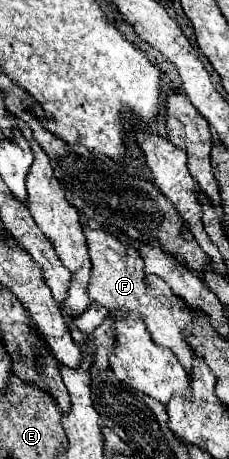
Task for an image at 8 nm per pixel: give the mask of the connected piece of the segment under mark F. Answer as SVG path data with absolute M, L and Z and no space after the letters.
M83 222L83 232L87 238L87 250L91 256L91 280L87 284L87 292L91 300L97 304L103 304L107 310L131 310L139 312L145 318L145 324L149 328L149 334L159 346L169 348L183 368L189 372L193 362L193 350L189 348L185 336L181 334L193 320L193 314L187 312L187 306L179 302L179 298L171 292L171 288L157 276L147 276L143 272L143 258L137 248L131 244L121 242L111 232L105 232L103 228L91 228L87 222Z

